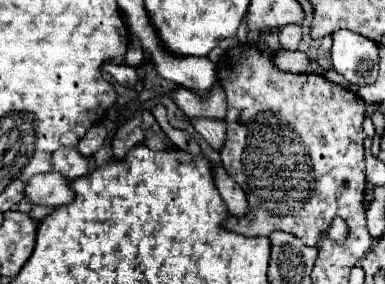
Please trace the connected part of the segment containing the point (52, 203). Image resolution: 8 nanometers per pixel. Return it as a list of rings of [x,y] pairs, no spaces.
[[[45,173],[31,177],[25,185],[25,197],[31,205],[45,205],[45,207],[59,207],[73,201],[69,181],[65,181],[59,173]]]

